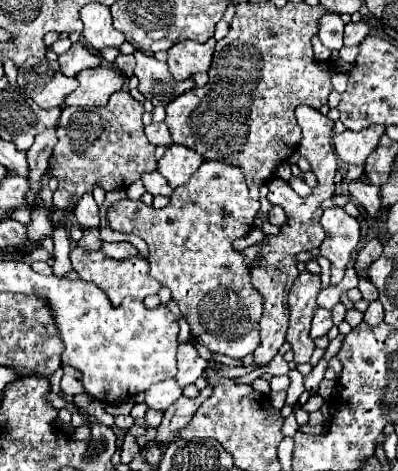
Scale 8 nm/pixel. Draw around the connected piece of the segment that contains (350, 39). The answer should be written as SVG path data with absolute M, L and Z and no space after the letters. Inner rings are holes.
M360 20L360 22L348 22L344 26L344 46L358 46L370 32L368 22Z

